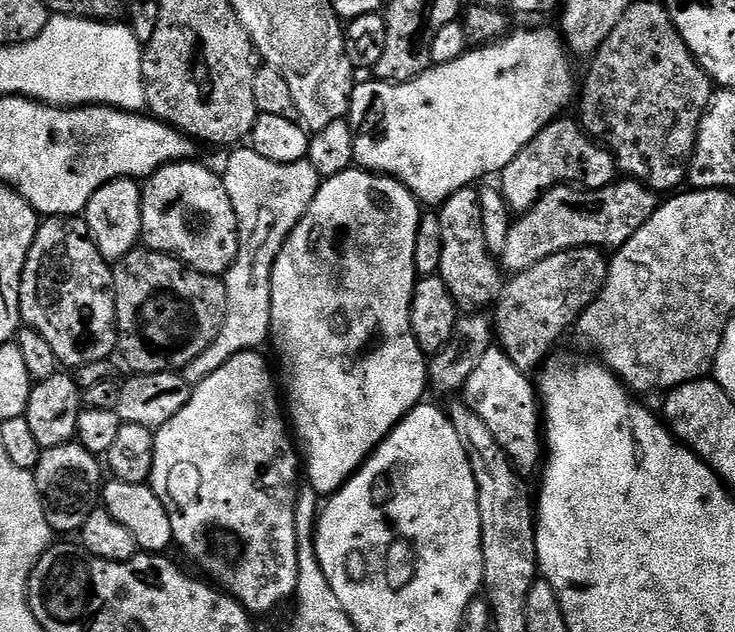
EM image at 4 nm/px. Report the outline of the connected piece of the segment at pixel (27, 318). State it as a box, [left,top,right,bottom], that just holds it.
[20,216,117,370]

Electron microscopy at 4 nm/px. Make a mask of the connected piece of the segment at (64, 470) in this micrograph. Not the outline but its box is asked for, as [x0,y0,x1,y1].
[35,442,102,533]

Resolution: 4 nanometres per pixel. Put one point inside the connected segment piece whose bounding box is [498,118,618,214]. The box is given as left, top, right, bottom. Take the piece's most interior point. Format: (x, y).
(562, 154)

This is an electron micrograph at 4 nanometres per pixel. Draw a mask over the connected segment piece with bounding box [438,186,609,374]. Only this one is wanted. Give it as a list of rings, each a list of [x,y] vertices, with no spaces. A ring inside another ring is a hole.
[[[472,186],[458,190],[439,205],[438,211],[442,222],[442,262],[438,274],[442,282],[446,282],[446,290],[450,290],[457,309],[472,314],[477,310],[488,310],[484,308],[490,307],[496,300],[494,336],[498,347],[508,355],[510,362],[514,362],[514,366],[518,366],[518,370],[535,373],[551,357],[548,355],[551,354],[552,347],[563,338],[564,331],[571,329],[580,315],[600,295],[608,277],[609,257],[598,248],[571,248],[538,262],[538,266],[530,270],[509,275],[504,284],[505,273],[497,257],[486,246],[486,234],[482,234],[482,202],[479,191]]]

